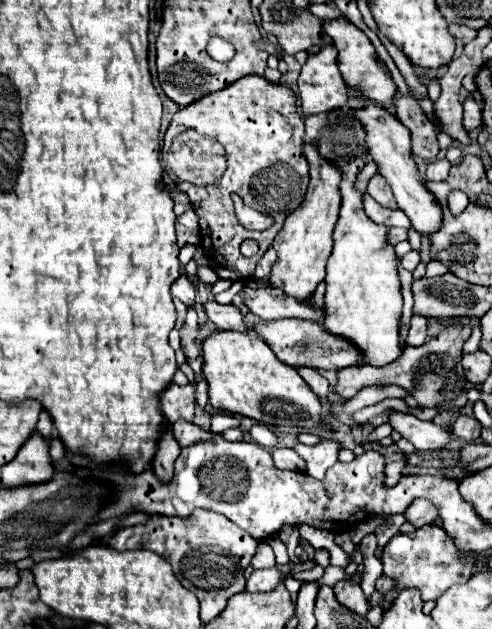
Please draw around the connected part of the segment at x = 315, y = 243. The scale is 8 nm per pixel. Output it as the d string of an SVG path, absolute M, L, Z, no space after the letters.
M305 144L305 156L311 168L311 182L305 194L305 200L297 210L293 210L279 236L273 240L273 248L277 252L277 262L271 268L267 282L273 288L281 288L285 294L293 296L297 302L309 302L319 282L325 278L325 262L333 248L333 228L337 222L337 212L341 208L341 192L337 192L337 184L341 182L341 172L333 168L333 164L325 164L317 146Z

